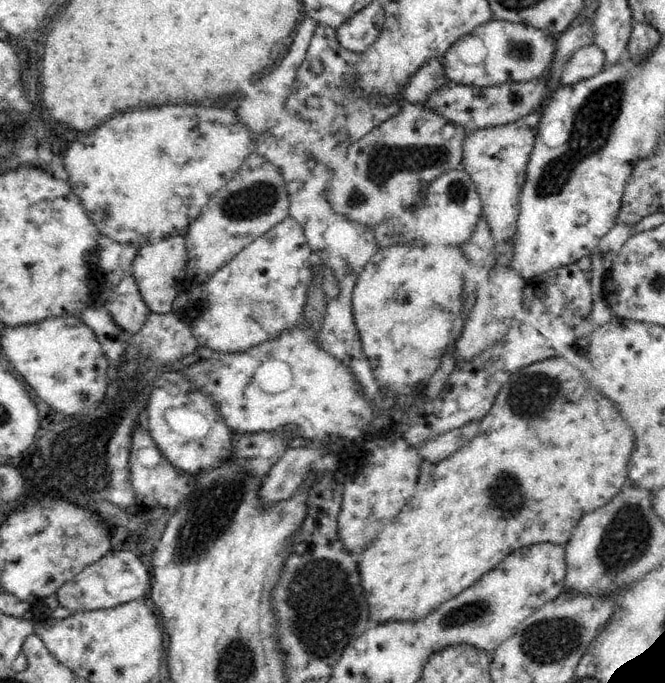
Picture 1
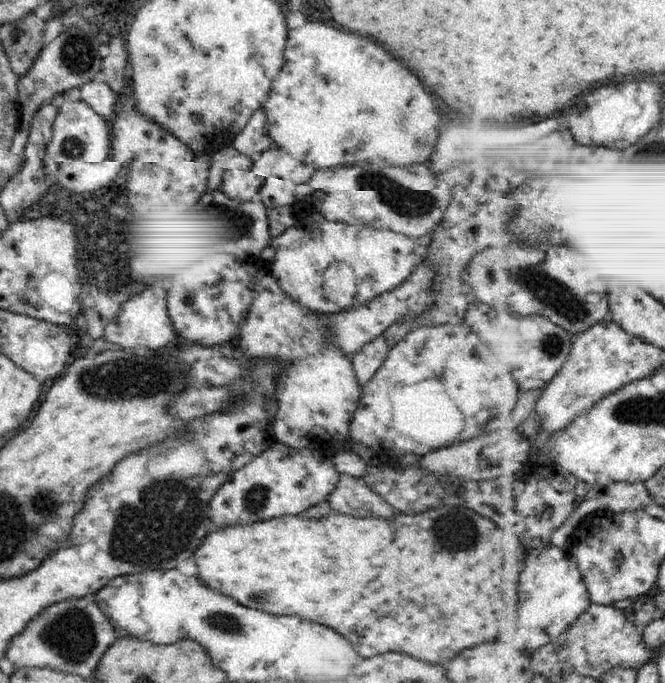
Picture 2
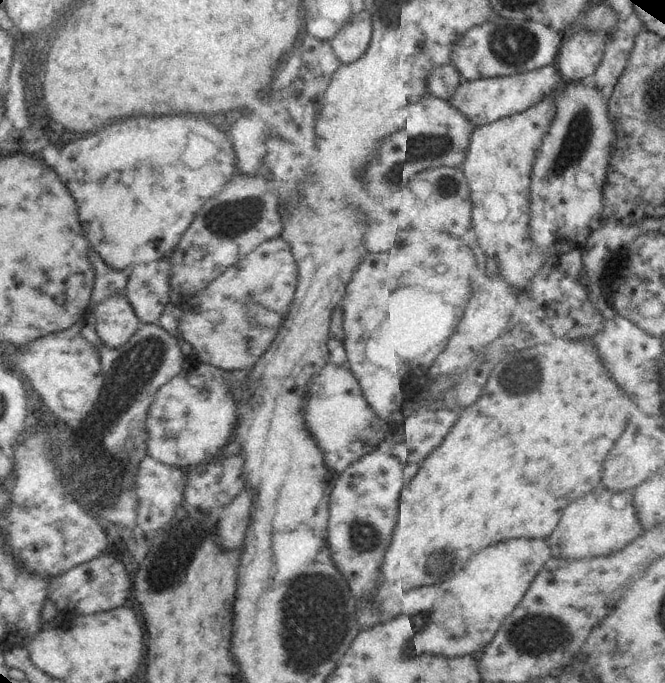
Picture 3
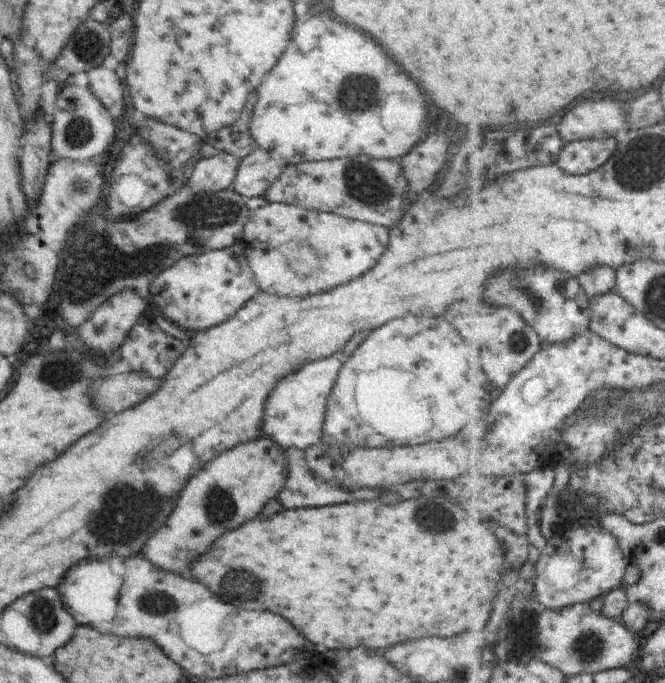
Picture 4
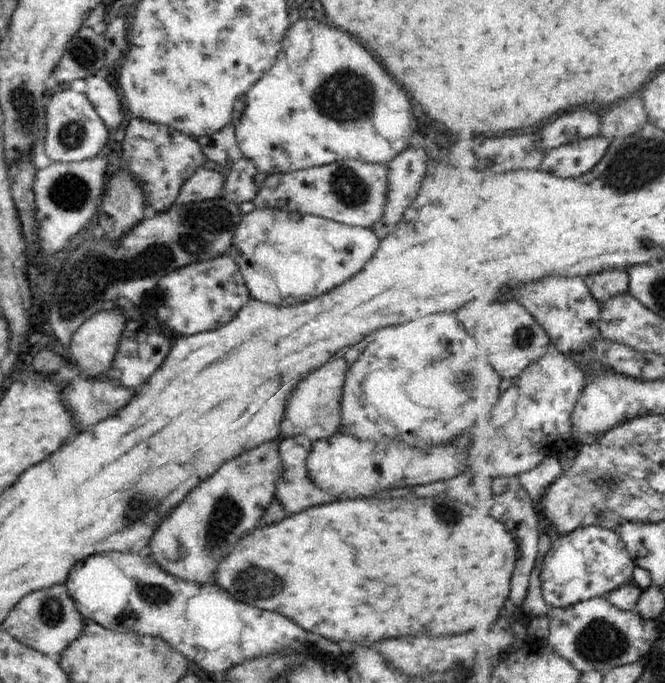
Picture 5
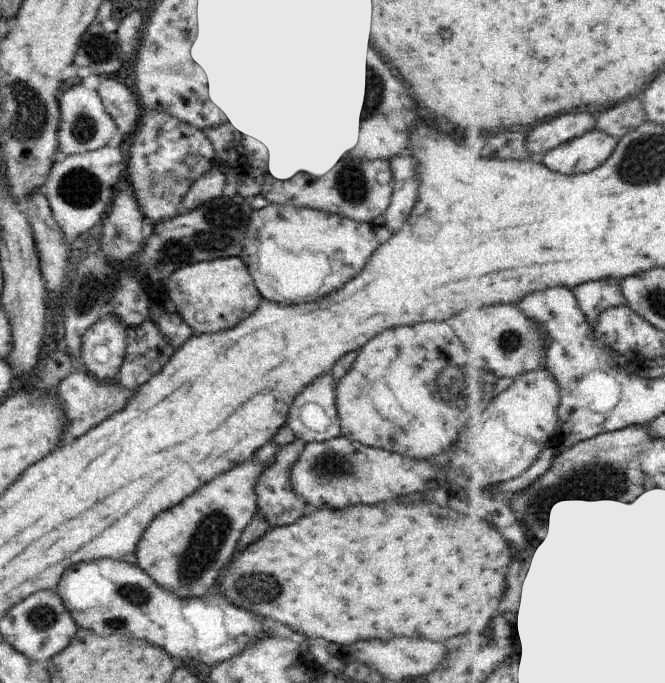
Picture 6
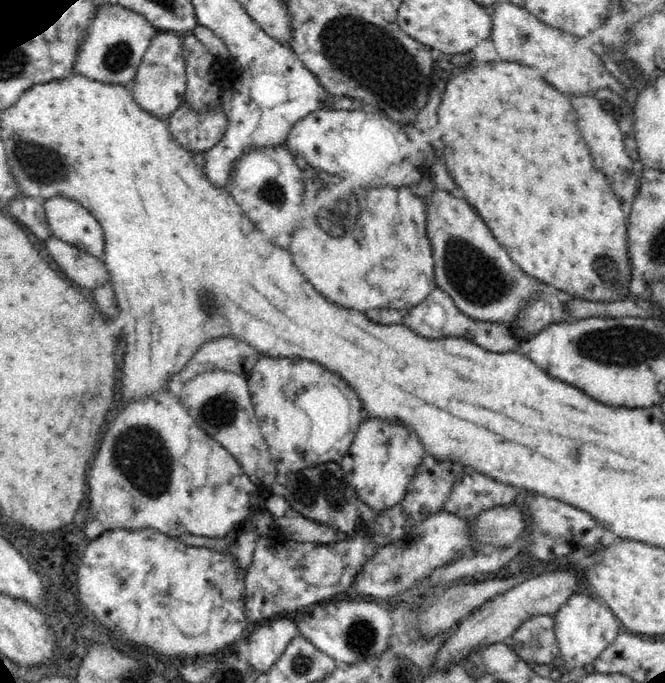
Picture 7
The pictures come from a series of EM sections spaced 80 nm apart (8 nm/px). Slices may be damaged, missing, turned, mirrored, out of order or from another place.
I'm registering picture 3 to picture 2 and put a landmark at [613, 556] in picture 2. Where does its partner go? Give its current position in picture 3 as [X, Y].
[645, 283]

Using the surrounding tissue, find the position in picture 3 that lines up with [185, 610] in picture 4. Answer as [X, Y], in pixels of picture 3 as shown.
[428, 616]

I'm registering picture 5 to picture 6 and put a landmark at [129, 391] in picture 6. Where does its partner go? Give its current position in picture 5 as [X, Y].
[120, 396]

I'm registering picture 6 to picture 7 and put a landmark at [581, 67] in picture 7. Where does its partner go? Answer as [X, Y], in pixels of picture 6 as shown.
[455, 670]

